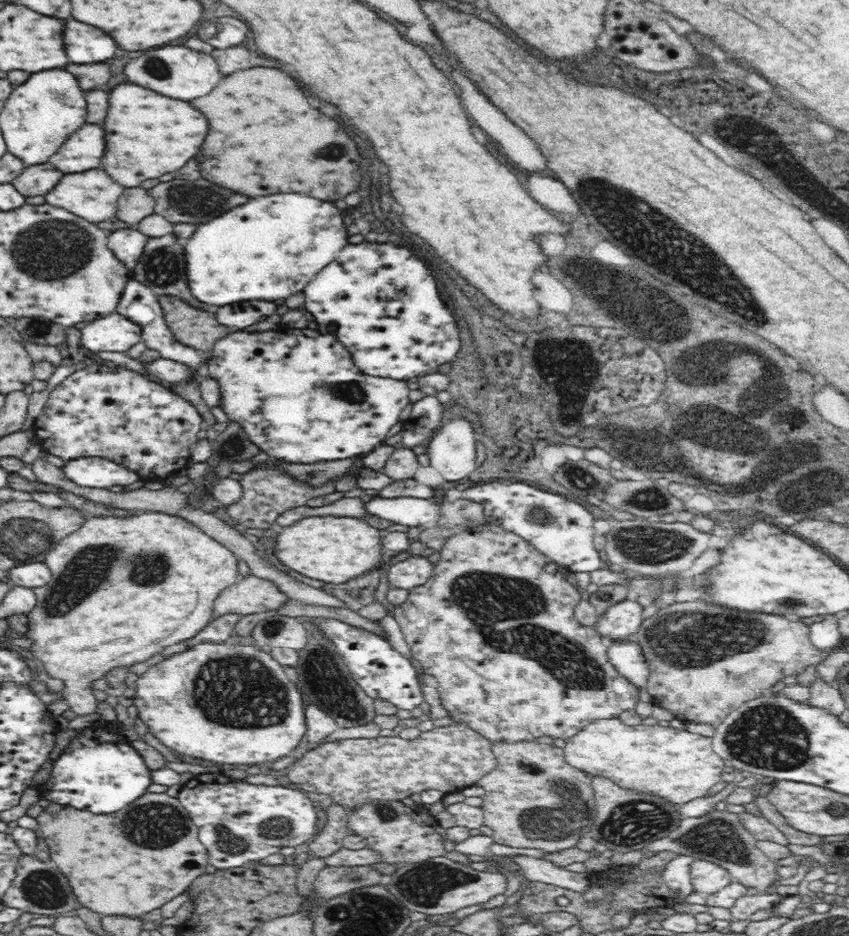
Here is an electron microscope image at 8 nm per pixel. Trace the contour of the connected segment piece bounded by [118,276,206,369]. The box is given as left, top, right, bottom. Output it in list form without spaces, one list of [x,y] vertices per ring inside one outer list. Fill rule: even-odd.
[[[133,276],[130,277],[130,282],[126,282],[124,290],[122,290],[122,298],[120,298],[120,304],[118,304],[118,314],[130,318],[132,322],[140,324],[142,326],[142,342],[150,348],[150,350],[158,350],[162,358],[168,360],[176,360],[186,365],[188,368],[198,368],[202,362],[206,362],[206,358],[200,358],[197,350],[190,348],[190,346],[184,346],[180,342],[176,342],[176,338],[172,336],[172,332],[168,330],[166,322],[164,322],[164,312],[158,304],[159,296],[152,294],[152,290],[145,284],[138,282]]]

